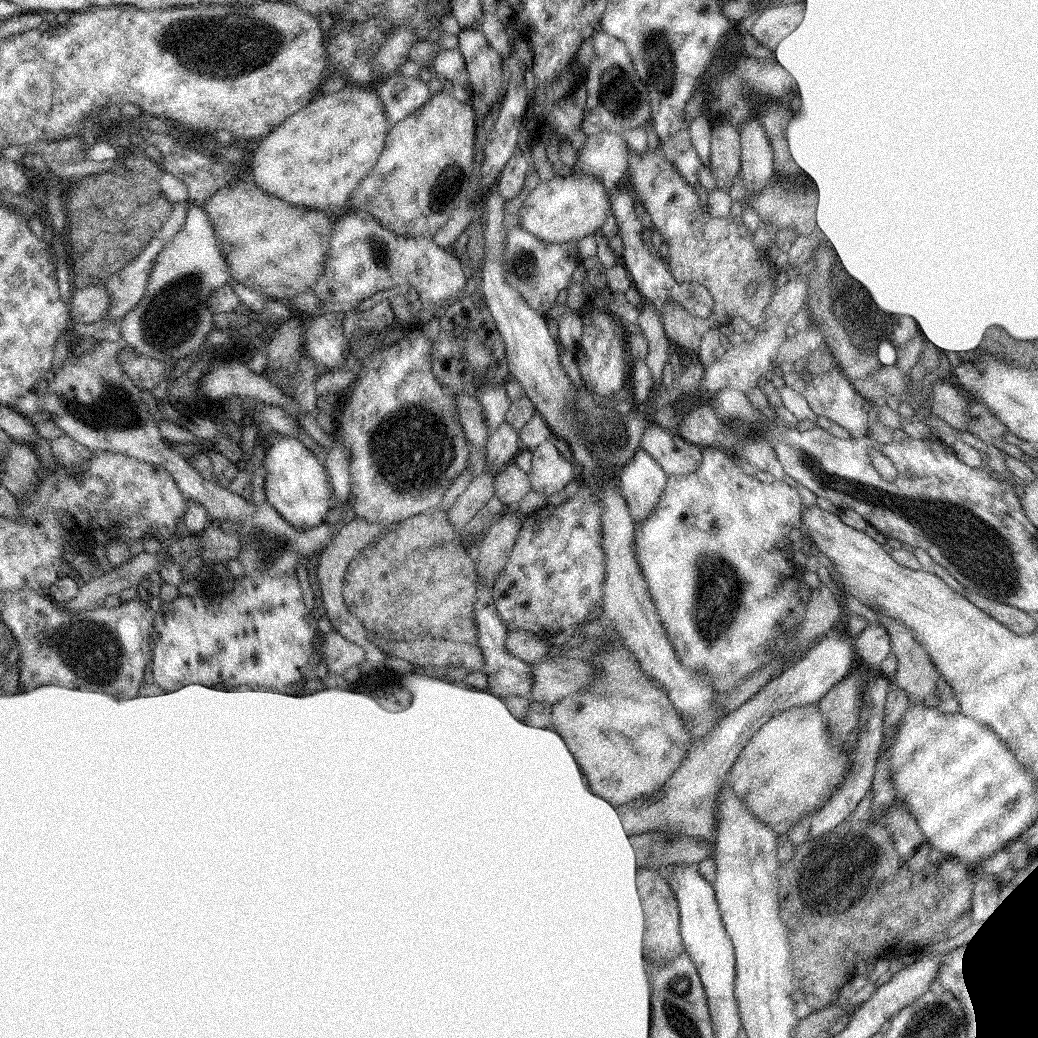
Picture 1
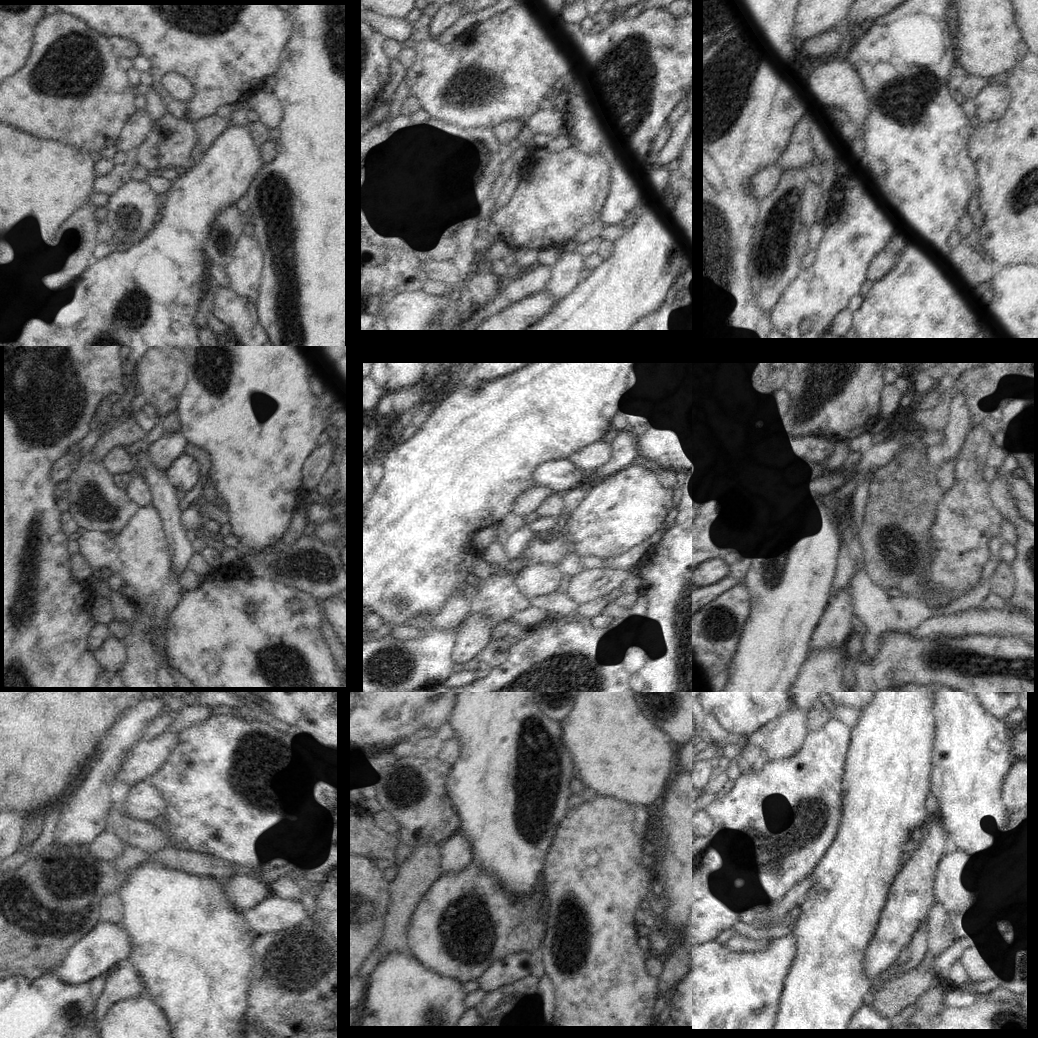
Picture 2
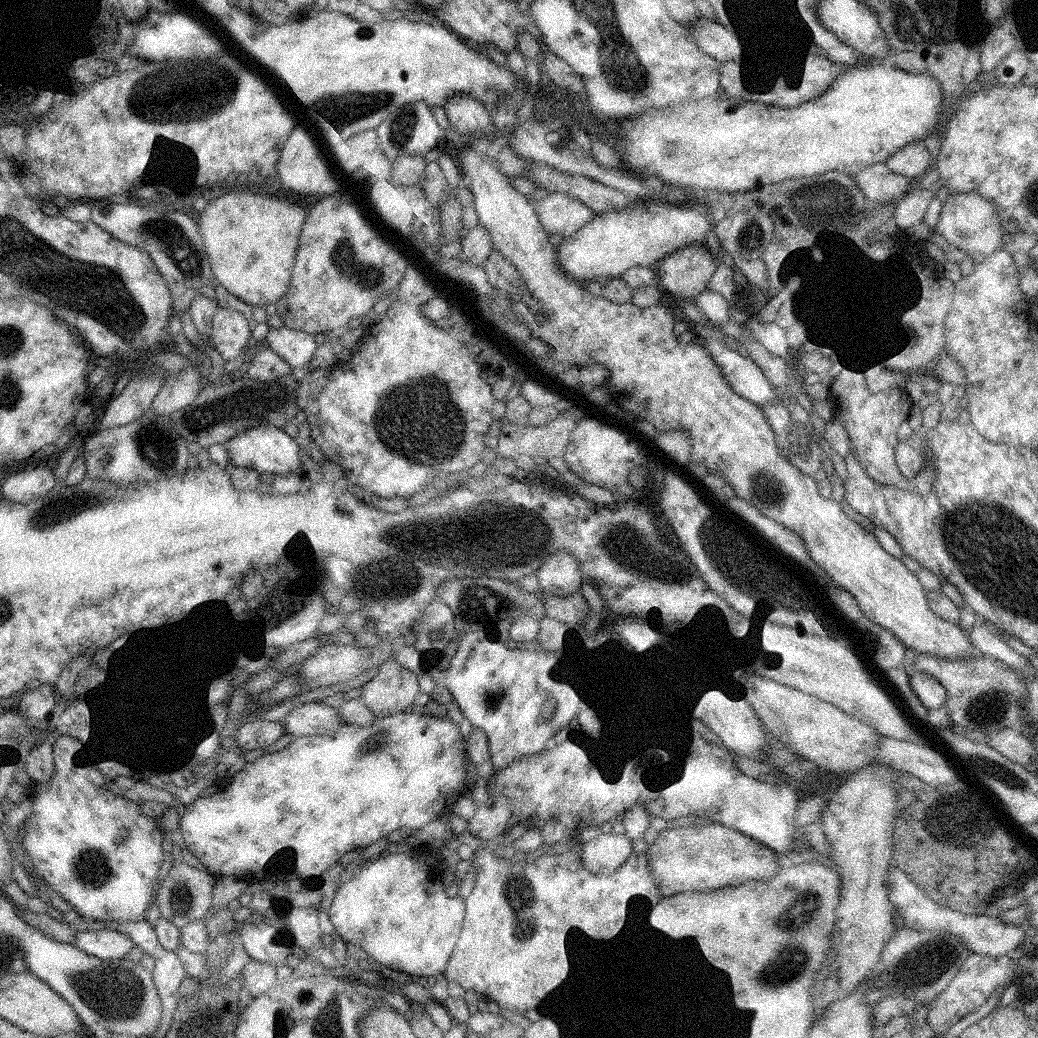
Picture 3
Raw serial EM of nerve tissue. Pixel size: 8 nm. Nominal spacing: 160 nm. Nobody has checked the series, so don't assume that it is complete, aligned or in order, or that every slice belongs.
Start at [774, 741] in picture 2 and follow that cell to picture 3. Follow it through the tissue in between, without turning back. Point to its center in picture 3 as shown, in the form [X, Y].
[710, 36]

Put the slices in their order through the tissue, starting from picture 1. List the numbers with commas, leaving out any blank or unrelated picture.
1, 3, 2

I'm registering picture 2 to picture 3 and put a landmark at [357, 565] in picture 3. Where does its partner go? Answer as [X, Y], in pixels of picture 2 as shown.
[36, 397]

